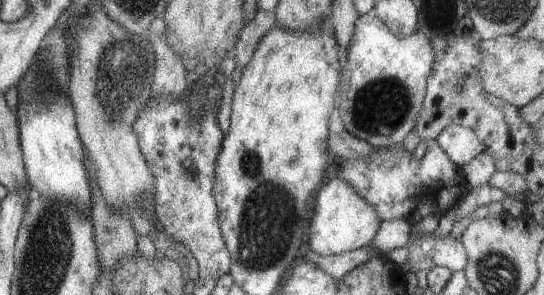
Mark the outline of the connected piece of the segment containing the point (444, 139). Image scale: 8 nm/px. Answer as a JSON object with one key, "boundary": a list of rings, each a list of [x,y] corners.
{"boundary":[[[451,123],[441,130],[436,140],[444,154],[459,168],[484,152],[483,144],[468,127]]]}

